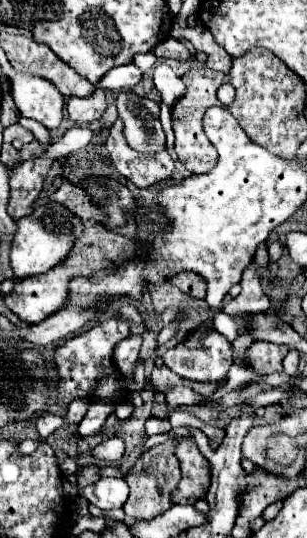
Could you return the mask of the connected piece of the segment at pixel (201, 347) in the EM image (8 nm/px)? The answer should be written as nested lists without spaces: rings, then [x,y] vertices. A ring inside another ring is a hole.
[[[217,331],[189,335],[163,355],[165,367],[183,379],[219,381],[233,365],[231,343]]]

